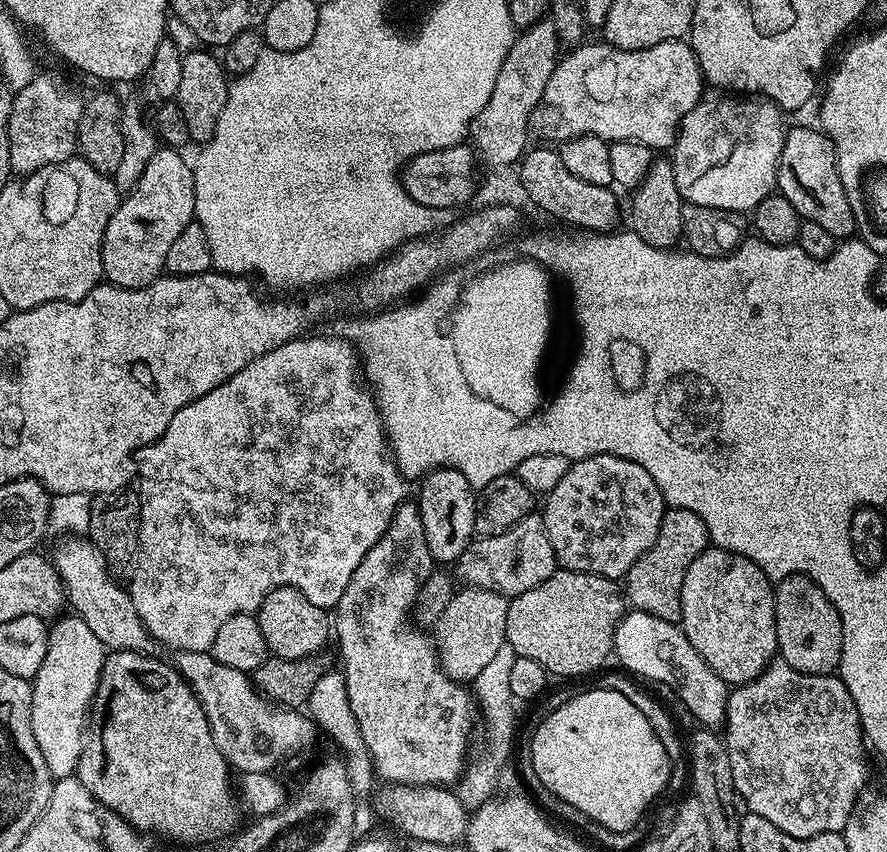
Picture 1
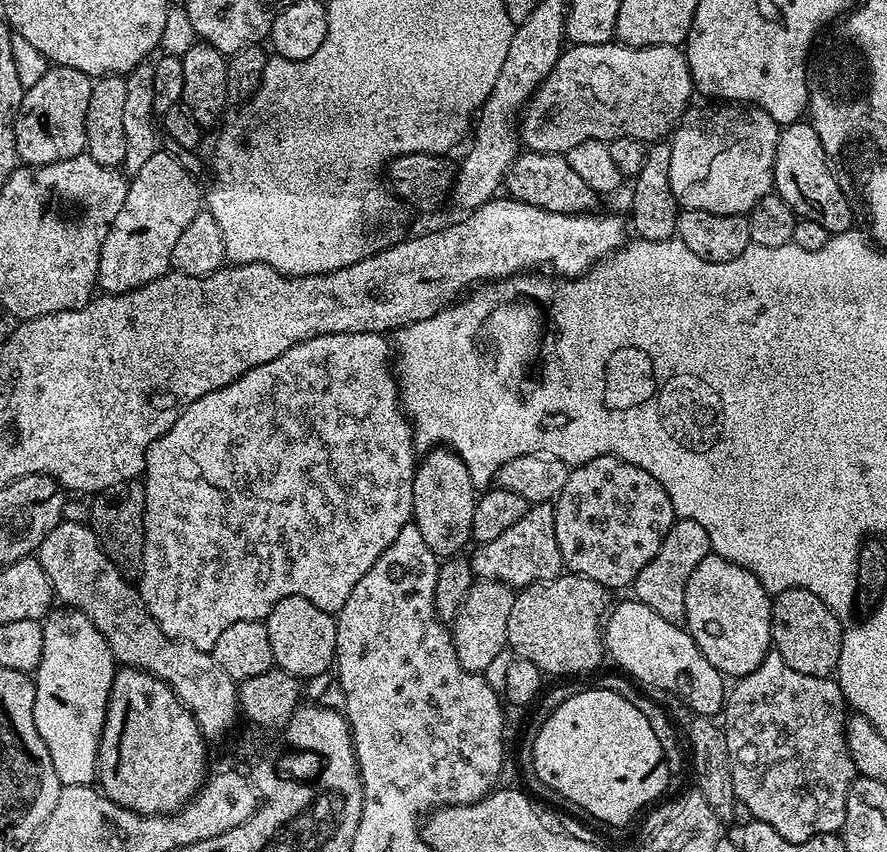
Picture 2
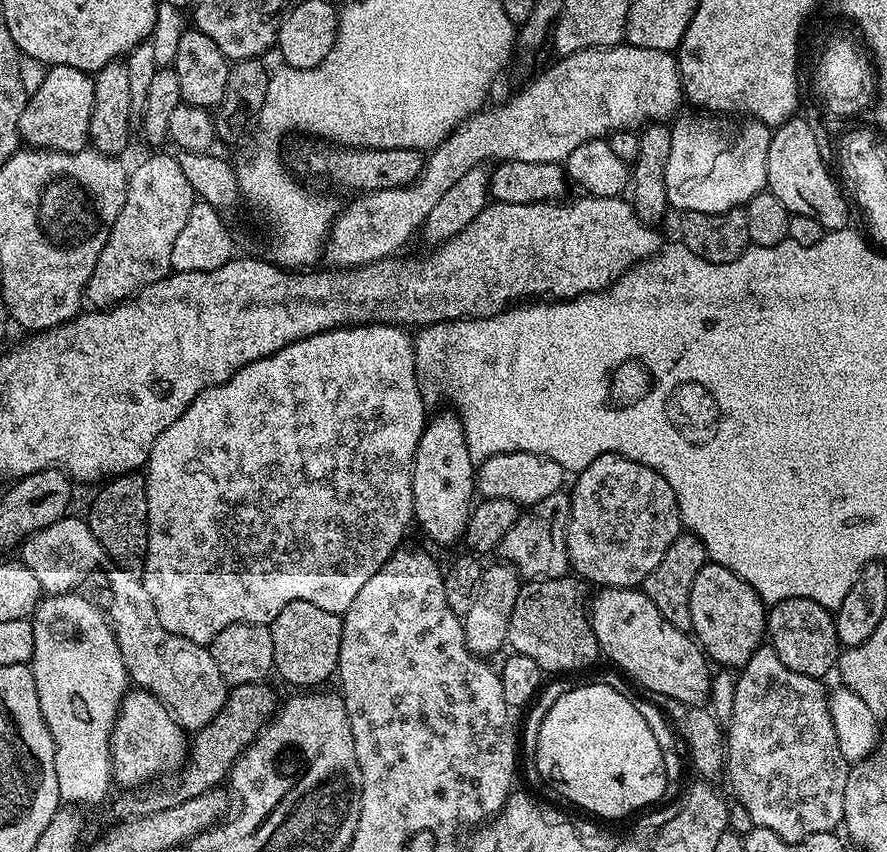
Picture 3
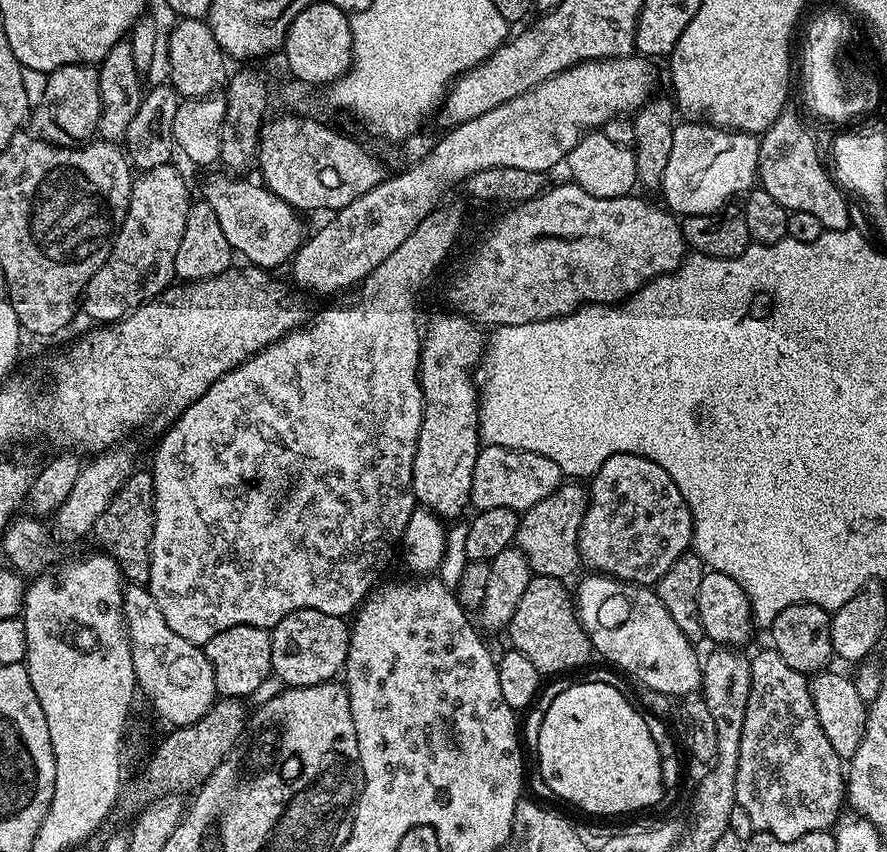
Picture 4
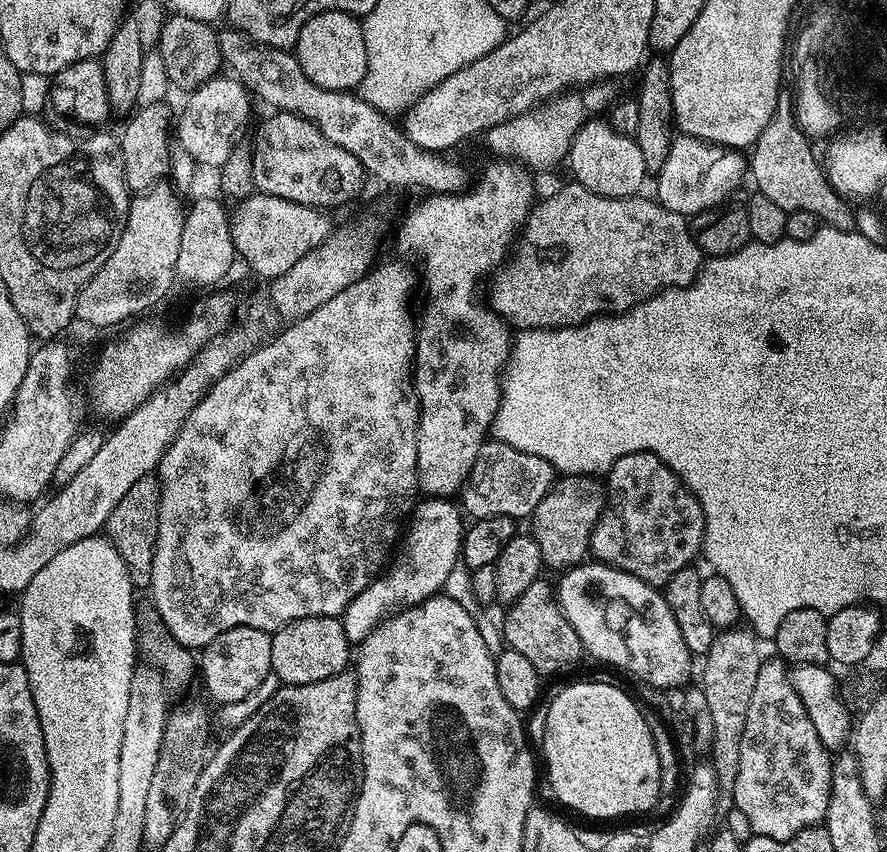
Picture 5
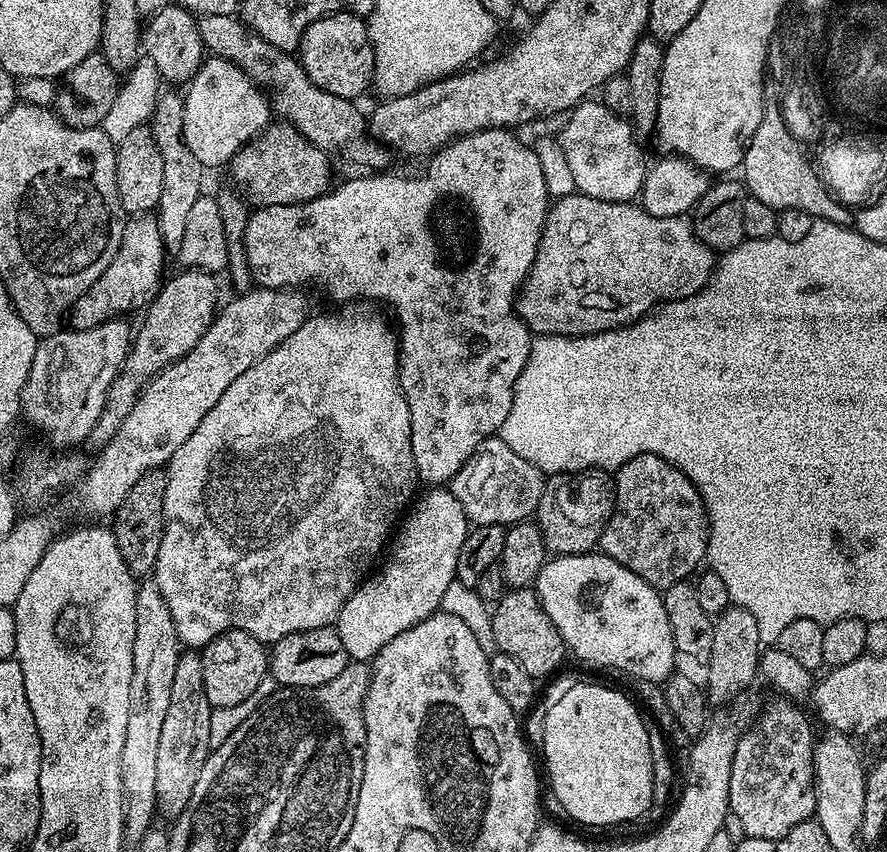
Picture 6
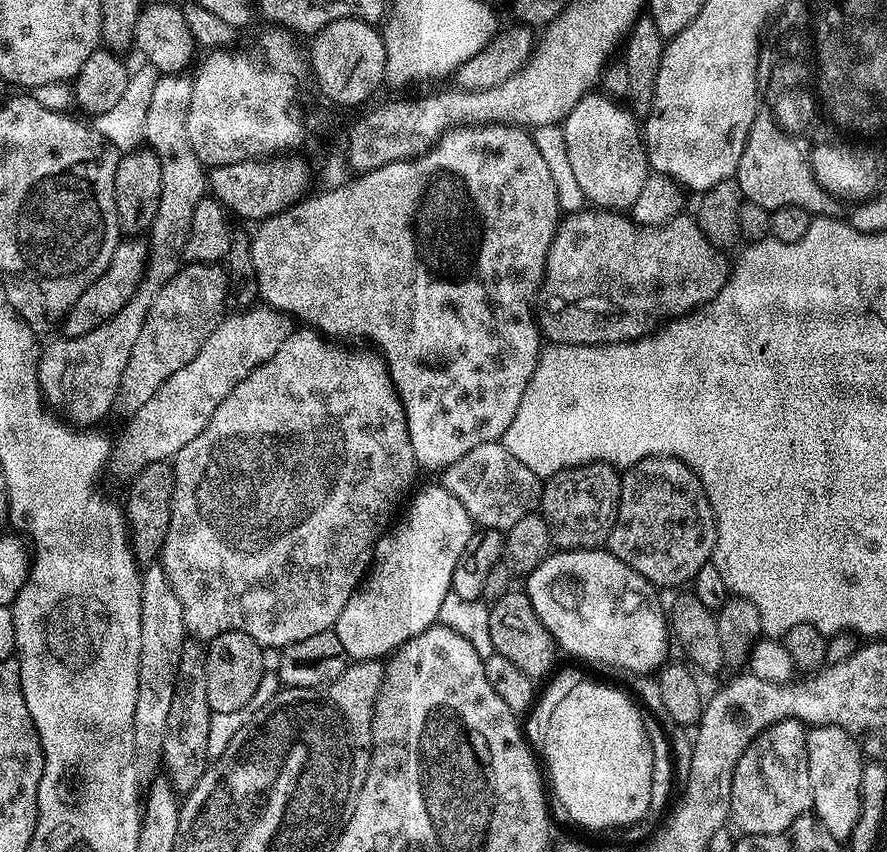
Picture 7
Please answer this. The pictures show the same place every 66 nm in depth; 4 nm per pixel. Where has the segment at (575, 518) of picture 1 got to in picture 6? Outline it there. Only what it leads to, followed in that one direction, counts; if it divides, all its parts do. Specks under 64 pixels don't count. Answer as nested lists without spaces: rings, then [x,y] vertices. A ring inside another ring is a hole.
[[[644,452],[615,469],[614,483],[616,505],[600,535],[599,551],[638,574],[638,578],[657,590],[687,581],[701,567],[699,564],[708,551],[708,514],[704,511],[704,500],[690,478],[686,478],[670,462]]]

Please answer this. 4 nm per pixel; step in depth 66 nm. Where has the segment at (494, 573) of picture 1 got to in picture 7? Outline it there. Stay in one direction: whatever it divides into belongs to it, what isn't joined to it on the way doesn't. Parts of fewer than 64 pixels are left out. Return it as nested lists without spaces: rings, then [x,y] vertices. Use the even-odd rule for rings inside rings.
[[[579,464],[577,468],[563,468],[558,474],[543,481],[540,493],[539,515],[544,517],[553,545],[566,552],[596,550],[608,539],[608,531],[616,520],[620,501],[621,473],[611,464]]]

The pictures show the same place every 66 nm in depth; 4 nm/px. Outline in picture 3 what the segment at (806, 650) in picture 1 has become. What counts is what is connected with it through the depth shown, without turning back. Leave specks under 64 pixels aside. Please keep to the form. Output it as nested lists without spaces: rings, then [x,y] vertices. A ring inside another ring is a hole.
[[[811,596],[786,598],[771,605],[766,612],[766,640],[778,658],[790,666],[790,670],[817,678],[824,678],[828,671],[832,672],[842,653],[833,613],[818,606],[816,599]]]

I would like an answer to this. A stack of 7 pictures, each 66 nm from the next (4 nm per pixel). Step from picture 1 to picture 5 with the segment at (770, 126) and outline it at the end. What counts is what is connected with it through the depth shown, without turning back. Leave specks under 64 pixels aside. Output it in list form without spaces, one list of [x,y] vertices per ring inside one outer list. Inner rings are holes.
[[[677,135],[672,141],[670,150],[666,154],[666,162],[661,166],[656,180],[655,199],[672,212],[691,218],[698,212],[705,212],[707,208],[723,205],[729,199],[728,195],[740,184],[740,179],[746,176],[746,156],[743,151],[735,148],[722,148],[718,144],[706,144],[693,136]]]

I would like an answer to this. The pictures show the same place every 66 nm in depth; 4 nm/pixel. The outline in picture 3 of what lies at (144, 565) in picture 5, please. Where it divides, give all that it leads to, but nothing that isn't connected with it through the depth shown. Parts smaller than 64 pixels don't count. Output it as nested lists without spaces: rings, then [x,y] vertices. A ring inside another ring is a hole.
[[[128,472],[124,476],[109,479],[96,496],[86,519],[94,538],[102,546],[105,557],[115,567],[137,574],[144,571],[144,559],[148,549],[148,499],[146,482],[140,472]]]

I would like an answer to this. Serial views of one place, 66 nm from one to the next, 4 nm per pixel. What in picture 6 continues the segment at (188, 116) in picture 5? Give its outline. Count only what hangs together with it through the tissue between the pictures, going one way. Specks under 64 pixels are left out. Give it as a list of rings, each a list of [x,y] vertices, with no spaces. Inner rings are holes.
[[[209,55],[205,59],[198,74],[188,81],[183,97],[184,141],[190,148],[190,154],[194,154],[194,158],[198,158],[201,166],[208,170],[218,167],[219,164],[227,165],[248,141],[256,139],[270,123],[270,104],[265,93],[256,87],[238,66],[220,57]]]

